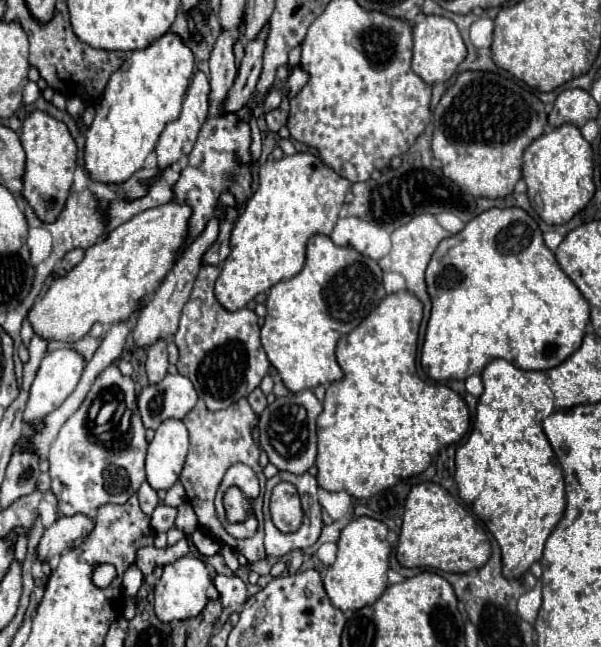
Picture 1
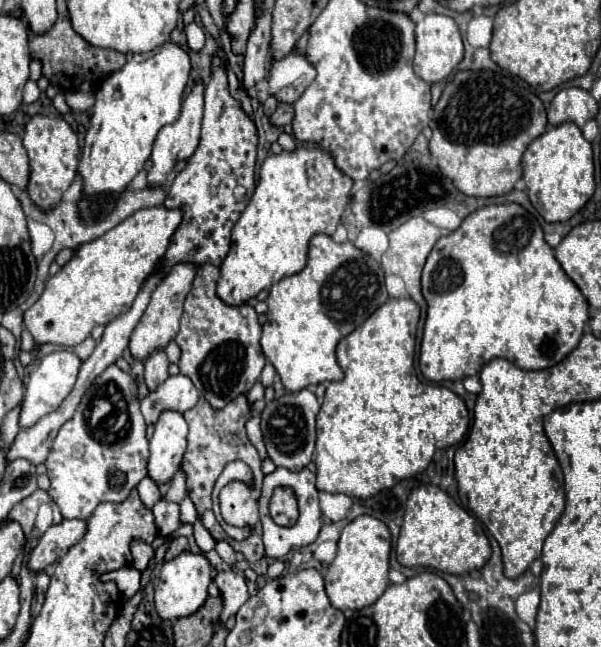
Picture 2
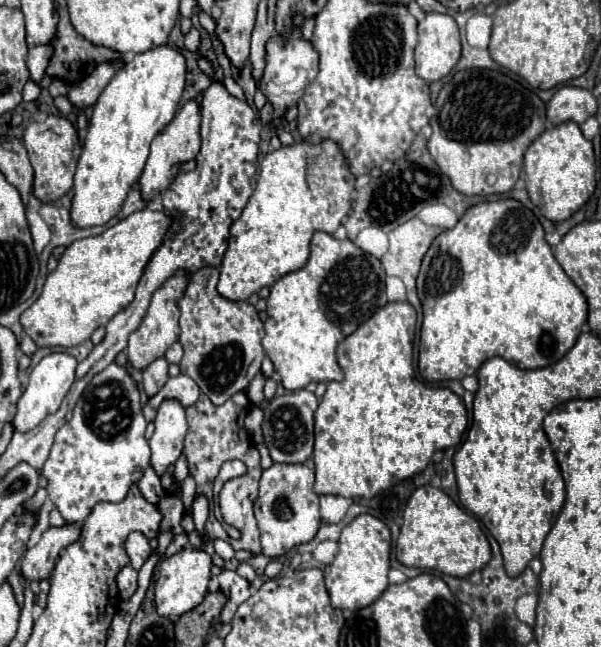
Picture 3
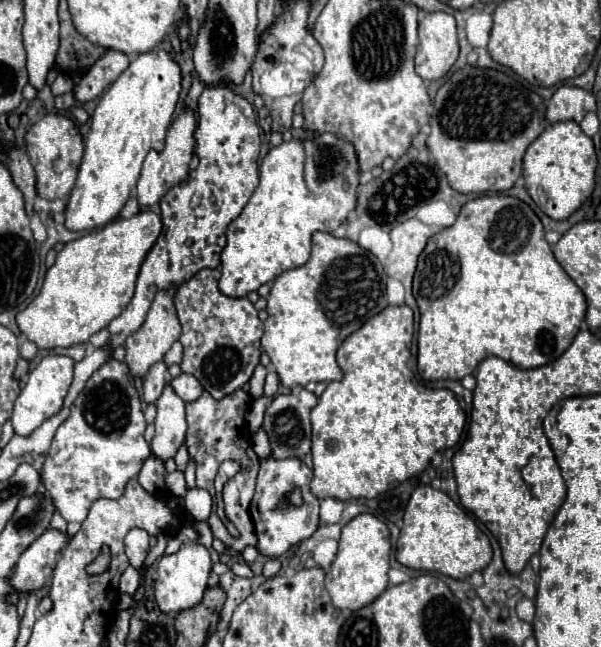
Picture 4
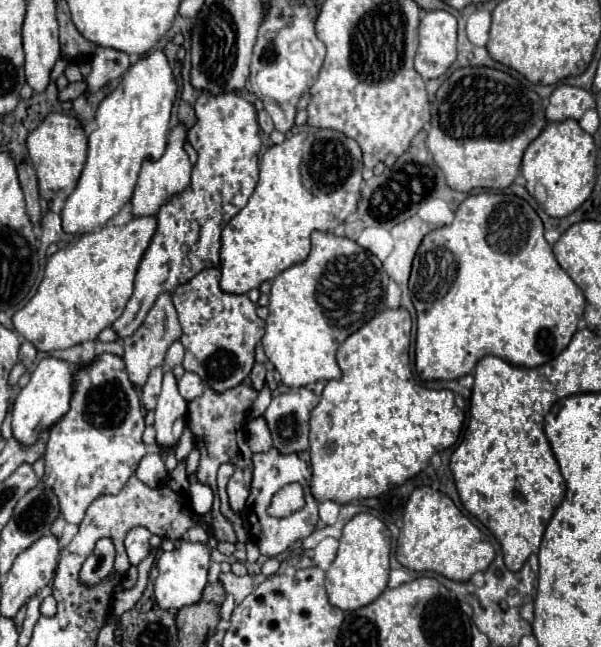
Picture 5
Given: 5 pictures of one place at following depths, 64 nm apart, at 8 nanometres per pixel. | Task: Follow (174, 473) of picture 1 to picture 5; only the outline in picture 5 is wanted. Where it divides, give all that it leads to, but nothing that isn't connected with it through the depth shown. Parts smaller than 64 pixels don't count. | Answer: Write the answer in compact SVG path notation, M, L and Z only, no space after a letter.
M172 372L164 374L162 392L156 404L156 444L160 448L174 448L186 428L186 400L178 394Z

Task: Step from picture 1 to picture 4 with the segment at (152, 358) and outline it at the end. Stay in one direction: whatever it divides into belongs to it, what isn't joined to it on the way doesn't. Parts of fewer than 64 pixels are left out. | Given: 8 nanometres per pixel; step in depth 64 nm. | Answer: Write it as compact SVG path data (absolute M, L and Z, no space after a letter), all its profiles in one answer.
M156 362L144 376L144 390L142 390L144 394L142 396L148 404L152 404L160 398L160 392L164 390L164 384L166 384L166 370L168 370L166 362Z

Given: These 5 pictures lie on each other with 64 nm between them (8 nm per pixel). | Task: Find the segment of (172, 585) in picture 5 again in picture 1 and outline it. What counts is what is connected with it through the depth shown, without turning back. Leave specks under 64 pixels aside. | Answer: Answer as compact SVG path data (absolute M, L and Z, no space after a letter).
M188 554L180 560L176 560L174 564L164 566L164 574L154 592L154 612L156 612L158 620L172 622L172 620L188 620L188 618L198 616L208 602L206 588L210 584L212 584L212 578L208 574L204 560L194 554Z

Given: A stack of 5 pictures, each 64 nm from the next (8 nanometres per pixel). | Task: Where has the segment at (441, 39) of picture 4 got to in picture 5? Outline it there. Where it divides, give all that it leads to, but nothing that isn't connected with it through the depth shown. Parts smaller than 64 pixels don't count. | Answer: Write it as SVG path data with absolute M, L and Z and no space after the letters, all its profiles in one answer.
M446 10L426 12L424 18L420 20L418 36L420 36L420 44L418 44L416 62L414 62L416 72L424 80L440 78L452 66L452 62L456 60L456 18Z

